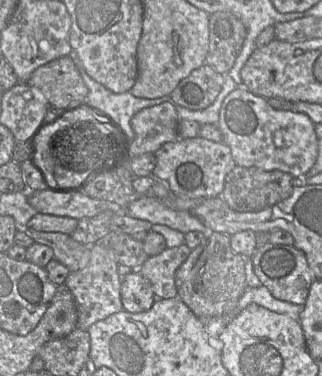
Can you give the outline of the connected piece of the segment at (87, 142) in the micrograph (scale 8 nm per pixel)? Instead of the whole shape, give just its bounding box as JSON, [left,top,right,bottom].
[32,103,125,188]

